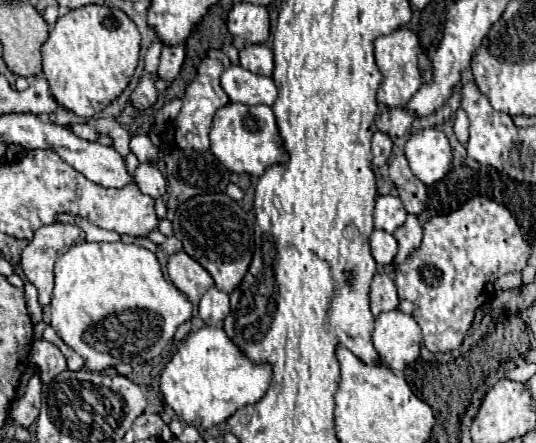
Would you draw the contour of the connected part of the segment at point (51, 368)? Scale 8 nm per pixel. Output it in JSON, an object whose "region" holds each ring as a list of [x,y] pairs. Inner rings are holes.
{"region":[[[34,341],[30,351],[30,361],[38,365],[40,379],[44,383],[52,381],[58,373],[66,371],[66,357],[60,353],[60,349],[48,341]]]}

